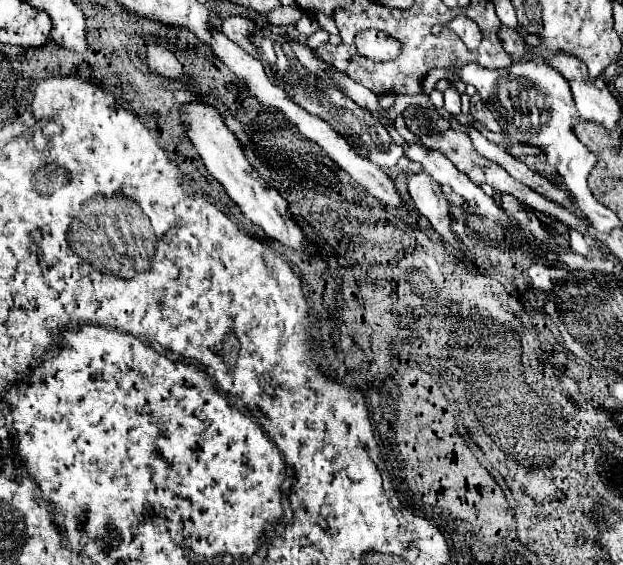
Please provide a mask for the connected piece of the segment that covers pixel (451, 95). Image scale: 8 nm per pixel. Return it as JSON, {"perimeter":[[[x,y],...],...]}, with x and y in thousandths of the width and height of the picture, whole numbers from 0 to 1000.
{"perimeter":[[[721,154],[714,161],[714,193],[724,200],[724,204],[734,204],[740,200],[740,175],[737,175],[737,165],[730,154]]]}

